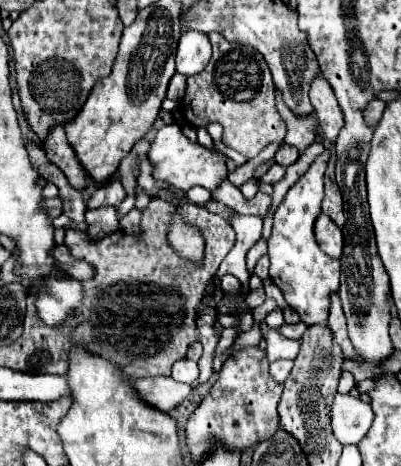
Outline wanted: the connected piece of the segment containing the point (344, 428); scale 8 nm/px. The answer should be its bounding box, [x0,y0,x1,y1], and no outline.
[331,394,373,446]

